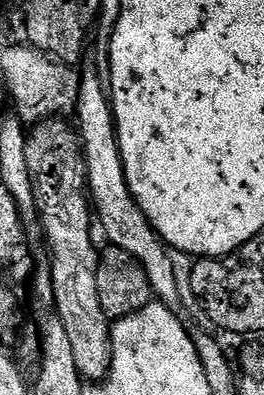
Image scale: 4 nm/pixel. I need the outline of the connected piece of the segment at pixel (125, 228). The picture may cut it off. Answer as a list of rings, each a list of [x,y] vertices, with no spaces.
[[[84,73],[79,86],[79,98],[75,109],[76,127],[79,129],[81,143],[85,154],[85,175],[87,191],[95,209],[95,220],[105,231],[105,236],[112,247],[127,250],[144,267],[150,280],[154,297],[171,309],[178,309],[182,303],[173,268],[174,253],[170,251],[161,235],[151,226],[151,222],[143,214],[143,210],[135,202],[131,190],[127,186],[127,178],[123,170],[121,147],[117,141],[117,121],[113,118],[111,96],[107,84],[95,73]]]

